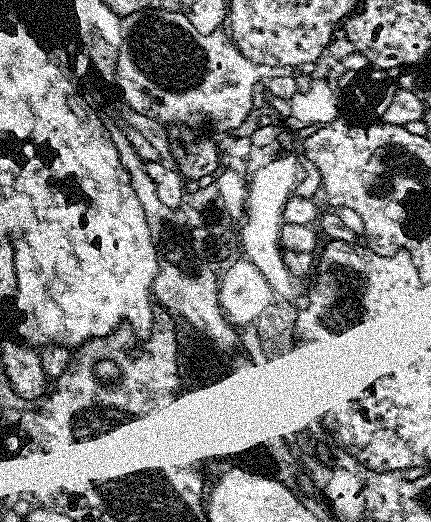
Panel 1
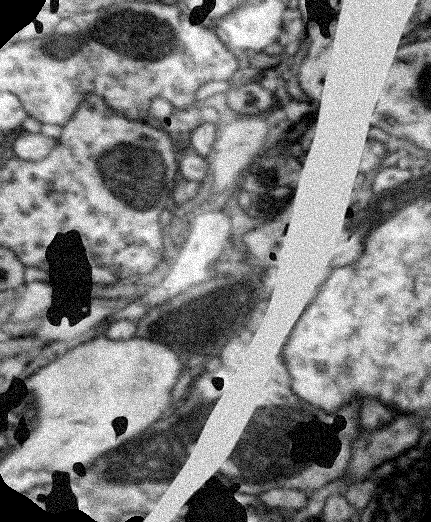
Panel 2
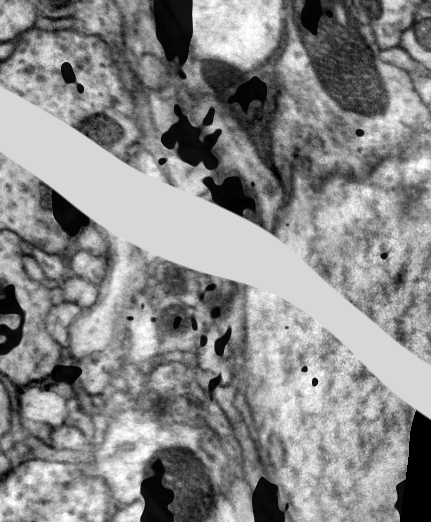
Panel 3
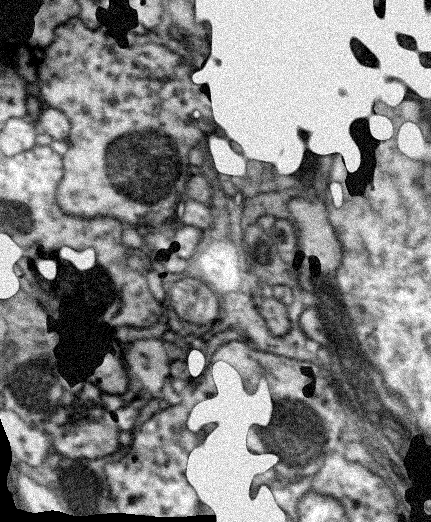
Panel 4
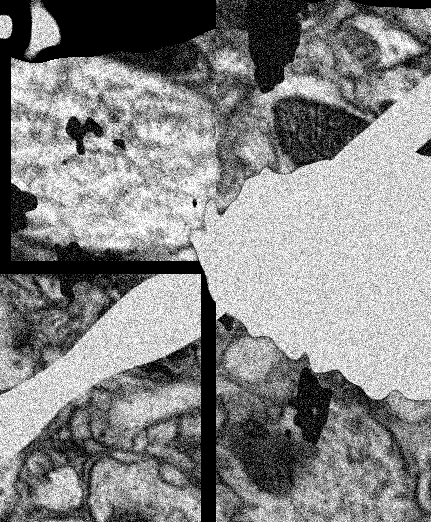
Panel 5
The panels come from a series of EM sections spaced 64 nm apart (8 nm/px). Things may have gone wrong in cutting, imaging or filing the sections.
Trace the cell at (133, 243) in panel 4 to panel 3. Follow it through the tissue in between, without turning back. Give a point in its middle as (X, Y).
(31, 266)

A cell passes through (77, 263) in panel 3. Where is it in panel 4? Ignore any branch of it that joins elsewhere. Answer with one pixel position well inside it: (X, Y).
(192, 213)

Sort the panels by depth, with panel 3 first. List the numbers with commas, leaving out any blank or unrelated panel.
3, 1, 5, 2, 4

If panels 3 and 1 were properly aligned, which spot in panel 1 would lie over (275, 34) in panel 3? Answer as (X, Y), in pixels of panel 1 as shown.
(215, 505)

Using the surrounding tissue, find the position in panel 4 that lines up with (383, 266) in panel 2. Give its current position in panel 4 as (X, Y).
(362, 252)

